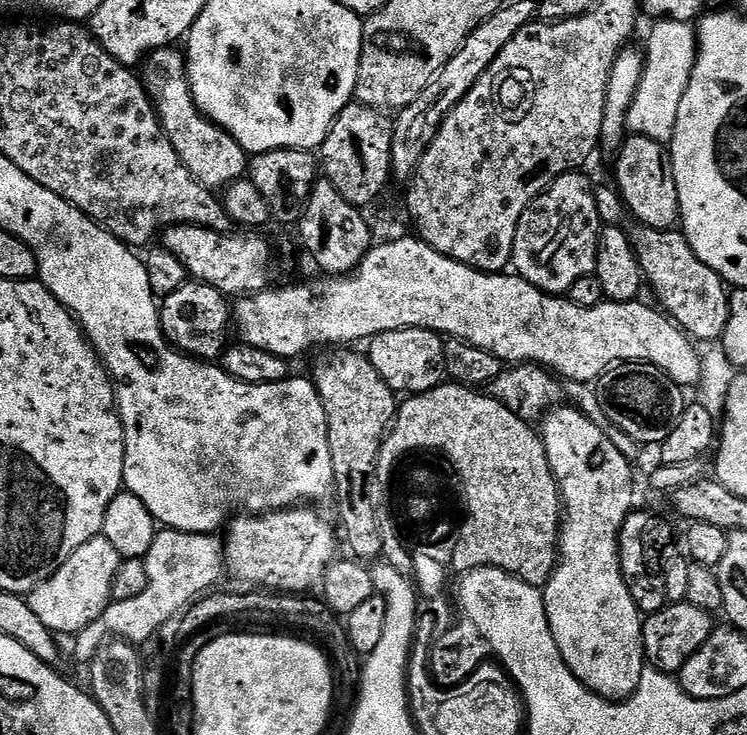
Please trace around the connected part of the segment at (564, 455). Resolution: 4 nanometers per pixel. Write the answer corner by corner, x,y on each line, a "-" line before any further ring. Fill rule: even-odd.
557,406
551,409
542,420
542,425
544,424
544,428
542,427
544,449
548,455
556,485
560,488
560,499
562,501
562,523
558,537
556,568
542,589
544,605
546,606
546,618
550,622
550,634
554,634
554,642
558,646
566,666
570,666
574,678
578,678
578,682
582,682
582,686
586,686
591,692
598,694
604,700
627,700
629,696
634,694
634,690
638,690
638,682
642,678
646,667
644,659
644,620
642,619
640,607
634,602
634,598
630,598
630,590
626,586
624,575
620,569
620,541
618,533
624,524
624,519
630,515
634,508
634,505
632,505
632,468
628,465
627,458
620,453
619,446
590,417
583,416
576,408
564,407

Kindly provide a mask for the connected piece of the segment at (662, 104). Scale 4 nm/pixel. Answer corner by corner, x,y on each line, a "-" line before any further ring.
657,20
651,26
648,48
644,52
642,80
638,82
638,90
626,114
627,131
633,136
645,136
668,146
672,143
674,126
678,122
682,94
686,94
686,86
694,70
696,33
692,24
683,24
677,20

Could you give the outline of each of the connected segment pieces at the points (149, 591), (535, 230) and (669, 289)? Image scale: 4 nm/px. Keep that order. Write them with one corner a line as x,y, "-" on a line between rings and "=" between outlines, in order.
173,528
157,531
150,550
142,557
146,566
146,590
142,590
138,598
112,600
100,617
74,636
76,656
81,660
81,665
91,664
96,651
109,643
110,638
143,646
193,600
215,589
216,579
220,572
222,576
225,571
224,550
221,541
216,538
206,532
179,532
=
577,170
555,177
524,211
514,234
510,264
515,275
550,296
563,297
578,278
596,271
602,223
594,202
594,184
584,174
=
643,226
633,231
633,248
644,272
645,281
662,304
661,309
695,341
717,341
728,317
728,288
716,271
694,254
683,231
658,231

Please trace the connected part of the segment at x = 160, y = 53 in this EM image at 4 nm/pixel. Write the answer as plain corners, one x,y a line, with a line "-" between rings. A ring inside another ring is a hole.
179,47
158,48
143,61
142,79
148,95
160,117
160,125
174,146
178,158
202,182
202,186
223,190
249,171
250,156
224,128
219,128
209,116
200,113
194,94
188,85
188,61

